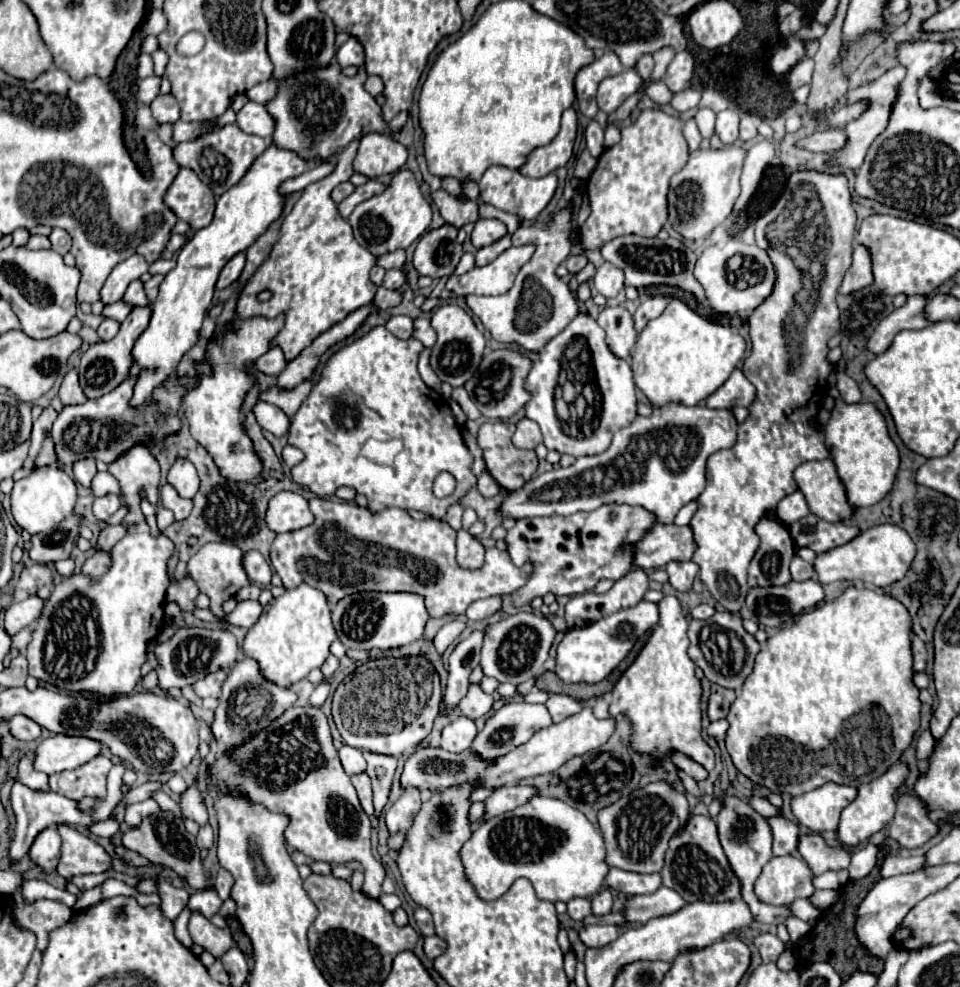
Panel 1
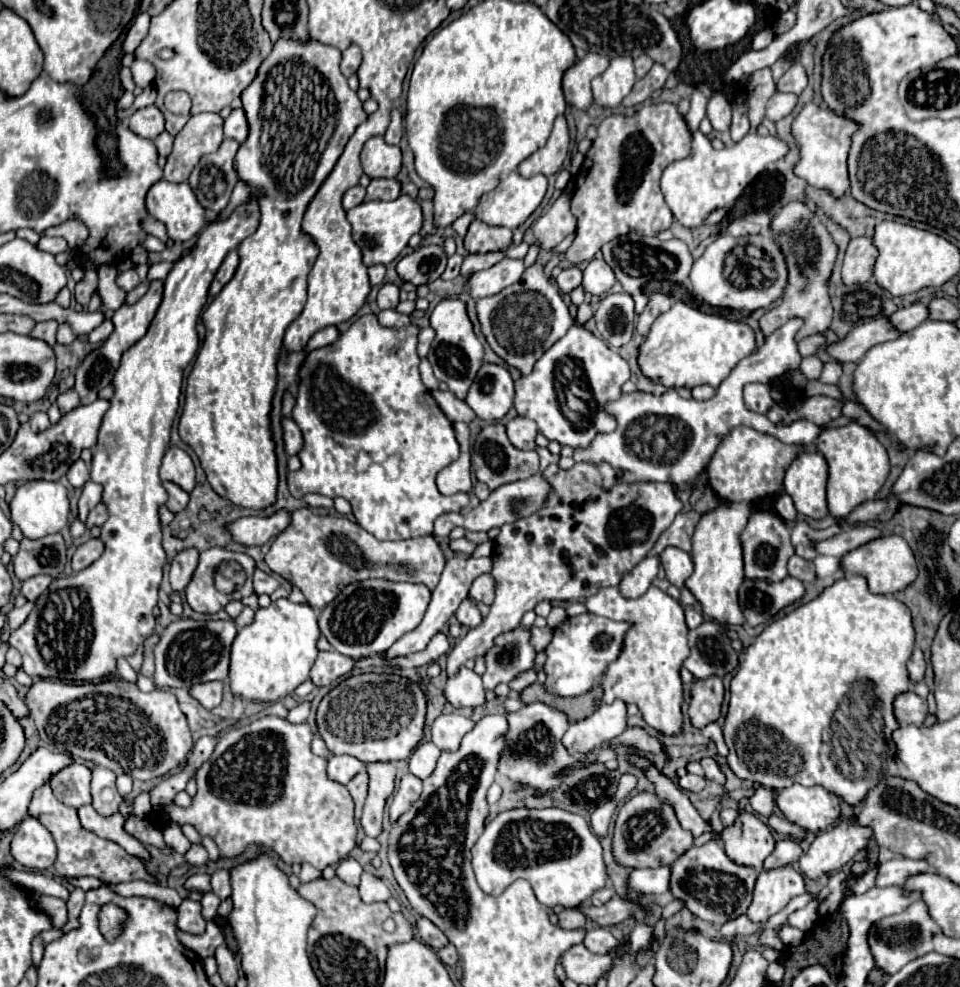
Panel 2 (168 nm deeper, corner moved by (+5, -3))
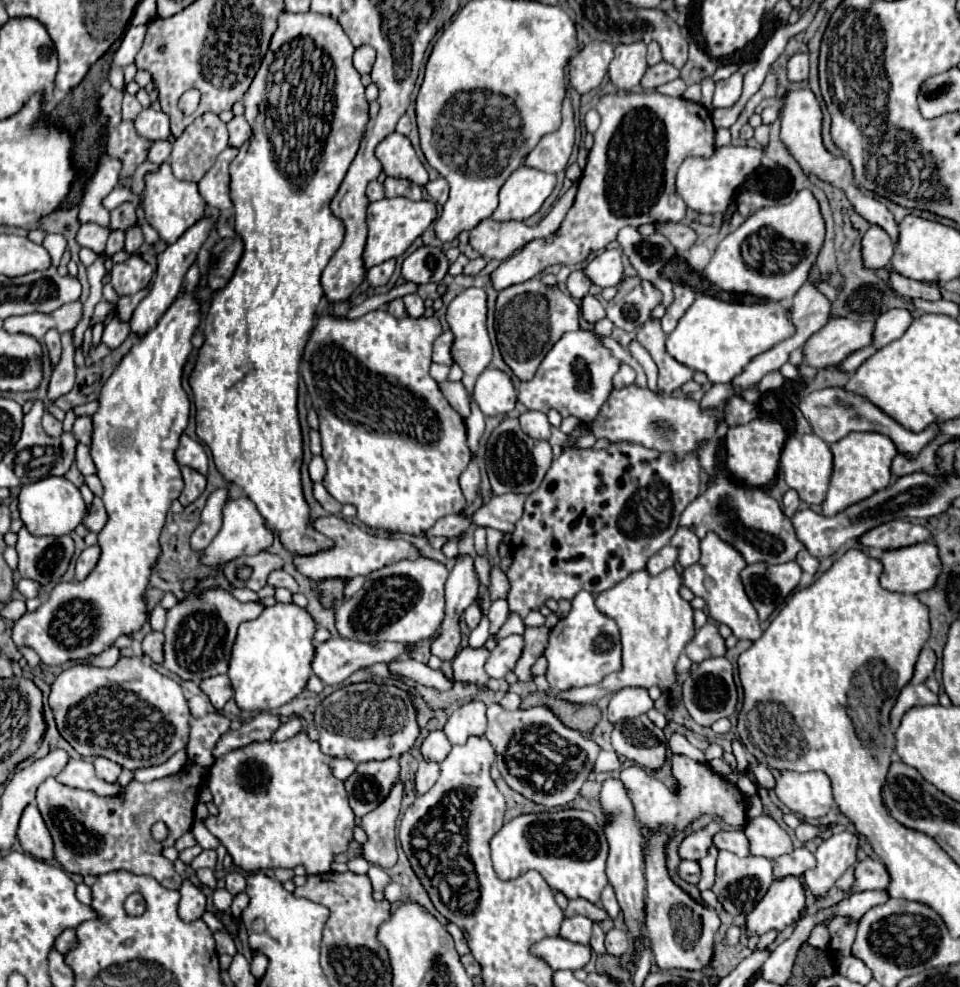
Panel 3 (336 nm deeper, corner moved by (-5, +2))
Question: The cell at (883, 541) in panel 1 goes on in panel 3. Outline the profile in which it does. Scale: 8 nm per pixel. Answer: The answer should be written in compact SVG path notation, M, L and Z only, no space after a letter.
M931 541L887 549L877 557L883 565L881 587L897 593L921 593L931 589L941 573L937 547Z

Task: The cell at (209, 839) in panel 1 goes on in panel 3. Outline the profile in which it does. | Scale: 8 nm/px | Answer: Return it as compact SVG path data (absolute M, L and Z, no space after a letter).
M203 849L201 855L191 861L191 867L193 867L193 869L199 869L199 867L209 867L209 869L213 869L215 863L217 863L217 853L215 853L215 849Z

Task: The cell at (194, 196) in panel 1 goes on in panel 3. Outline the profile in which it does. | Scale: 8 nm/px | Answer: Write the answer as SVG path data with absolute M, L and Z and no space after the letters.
M167 161L161 163L161 169L157 173L151 173L145 177L143 205L145 205L147 223L151 227L155 227L159 231L161 239L167 243L175 243L189 227L193 227L205 215L205 201L199 195L197 183L179 181L177 177L173 177Z

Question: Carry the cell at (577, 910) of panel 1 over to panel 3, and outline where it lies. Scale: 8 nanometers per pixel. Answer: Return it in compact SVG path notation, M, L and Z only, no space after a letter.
M573 915L561 923L561 937L587 945L591 939L591 929L593 929L591 919L587 919L583 915Z

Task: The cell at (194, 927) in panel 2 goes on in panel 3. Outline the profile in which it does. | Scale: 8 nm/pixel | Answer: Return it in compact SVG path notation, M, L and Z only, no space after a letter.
M185 881L183 887L179 889L181 893L181 903L179 903L179 917L183 921L195 921L203 915L205 911L205 895L201 889L197 889L193 883Z

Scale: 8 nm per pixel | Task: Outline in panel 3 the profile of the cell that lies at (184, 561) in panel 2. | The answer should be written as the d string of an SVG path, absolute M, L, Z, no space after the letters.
M217 489L211 493L211 497L205 503L205 509L201 513L201 525L191 535L191 549L195 553L201 553L219 533L221 529L221 511L227 501L227 489Z

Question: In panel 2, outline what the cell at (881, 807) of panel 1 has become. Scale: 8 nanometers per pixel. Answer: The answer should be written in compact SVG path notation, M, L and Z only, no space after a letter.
M847 818L843 820L843 824L817 834L807 854L801 856L799 868L805 878L817 880L821 876L831 876L867 846L867 840L871 838L871 828L855 826L847 822Z

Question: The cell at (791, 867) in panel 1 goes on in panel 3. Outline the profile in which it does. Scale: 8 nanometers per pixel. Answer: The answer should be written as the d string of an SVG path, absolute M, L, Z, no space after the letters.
M787 875L775 879L767 891L767 895L759 901L759 905L747 915L747 931L749 935L763 935L771 929L783 931L787 925L795 923L805 907L805 887L799 877Z

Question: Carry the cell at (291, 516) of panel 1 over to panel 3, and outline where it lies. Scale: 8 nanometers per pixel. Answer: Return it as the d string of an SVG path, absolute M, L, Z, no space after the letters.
M247 497L229 499L225 503L225 509L223 509L223 525L221 525L217 537L205 549L203 563L221 567L225 561L231 561L239 555L253 555L253 553L259 553L259 551L267 549L273 543L273 539L275 539L273 529L267 525L263 515L257 511L257 507Z

